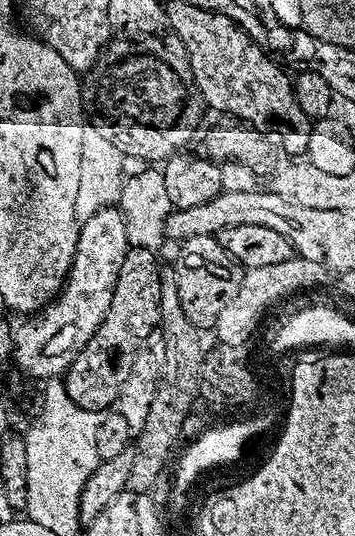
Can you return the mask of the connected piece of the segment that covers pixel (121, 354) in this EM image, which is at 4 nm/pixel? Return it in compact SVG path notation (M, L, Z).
M128 249L125 264L121 264L121 272L117 276L113 304L109 304L105 320L101 320L89 344L81 348L81 352L67 369L67 394L81 408L103 412L118 403L121 384L125 384L126 378L129 377L129 368L133 368L133 356L137 356L137 348L141 348L145 336L149 336L149 332L159 326L163 278L161 273L159 274L158 264L155 263L155 256L147 249Z

